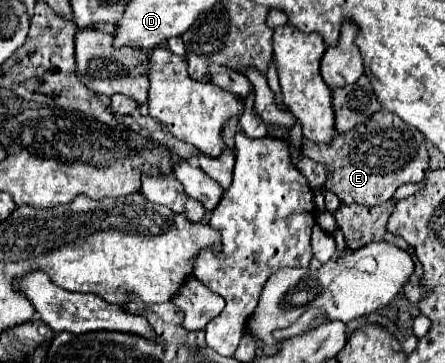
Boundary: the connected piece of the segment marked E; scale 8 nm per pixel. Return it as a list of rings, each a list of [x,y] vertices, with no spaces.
[[[380,110],[364,122],[364,126],[356,126],[348,134],[338,134],[330,144],[316,144],[302,140],[302,152],[328,166],[332,174],[328,182],[328,190],[332,190],[342,204],[362,204],[376,206],[388,202],[398,186],[408,182],[420,182],[428,172],[428,148],[426,138],[420,130],[402,122],[396,114],[388,110]]]

